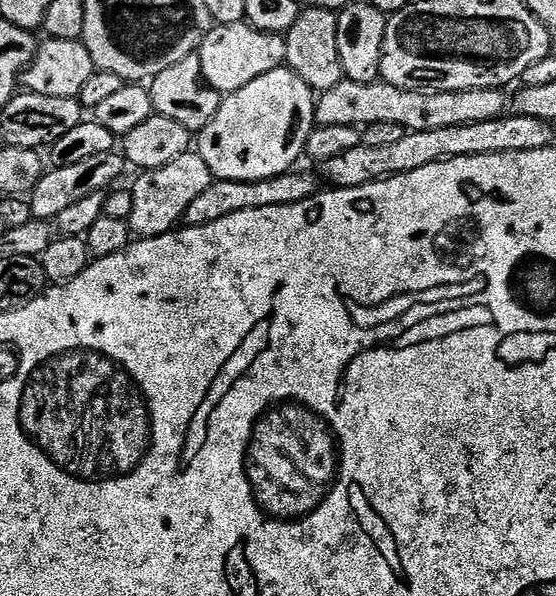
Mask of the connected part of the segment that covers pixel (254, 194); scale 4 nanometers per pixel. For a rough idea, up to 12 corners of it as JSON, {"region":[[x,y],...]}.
{"region":[[298,169],[255,183],[215,179],[188,205],[182,223],[292,205],[320,184]]}

